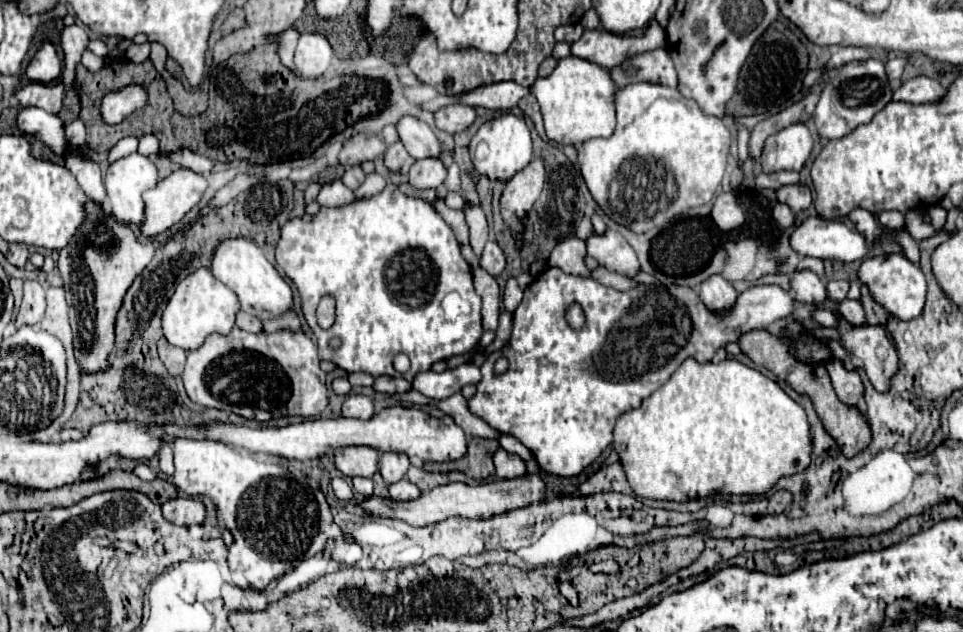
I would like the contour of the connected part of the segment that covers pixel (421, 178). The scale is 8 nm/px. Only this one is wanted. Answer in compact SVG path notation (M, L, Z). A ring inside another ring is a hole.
M425 158L425 160L417 160L411 170L409 170L409 184L413 188L419 190L429 190L429 188L439 188L443 184L447 176L445 166L441 164L441 160L433 160L433 158Z

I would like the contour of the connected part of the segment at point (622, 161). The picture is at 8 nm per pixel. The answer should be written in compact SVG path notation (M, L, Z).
M631 84L617 92L617 128L611 138L591 138L579 148L579 168L593 200L617 224L635 234L649 232L689 208L707 204L723 174L729 156L731 134L721 118L701 112L697 102L681 96L677 88L661 84Z

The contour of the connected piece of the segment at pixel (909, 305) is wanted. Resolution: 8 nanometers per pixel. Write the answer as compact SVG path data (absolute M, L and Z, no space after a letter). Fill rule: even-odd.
M887 254L887 256L873 256L863 260L861 268L857 270L859 284L865 284L869 288L871 298L891 316L899 320L913 320L921 316L921 310L925 306L925 292L927 282L919 266L909 262L903 254Z

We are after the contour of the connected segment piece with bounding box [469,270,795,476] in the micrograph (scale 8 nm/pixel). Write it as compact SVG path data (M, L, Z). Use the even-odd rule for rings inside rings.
M545 270L531 282L523 302L513 312L513 334L509 344L489 354L481 366L483 378L477 384L477 394L469 400L469 410L501 434L521 440L545 472L555 476L577 476L611 444L615 420L623 412L639 408L641 400L667 382L683 360L695 358L699 364L711 362L721 346L725 348L729 342L739 342L739 338L751 330L761 330L787 318L793 312L793 304L795 298L779 286L751 286L739 294L733 310L713 314L705 310L697 290L687 286L671 286L671 290L667 290L665 286L653 288L639 284L629 292L617 292L593 278L573 278L561 270ZM573 302L579 302L587 316L581 330L573 330L565 322L565 310ZM499 356L509 360L509 370L495 376L493 364Z

